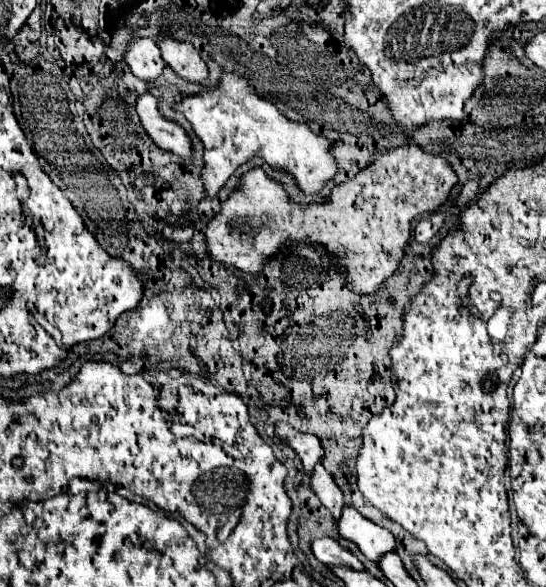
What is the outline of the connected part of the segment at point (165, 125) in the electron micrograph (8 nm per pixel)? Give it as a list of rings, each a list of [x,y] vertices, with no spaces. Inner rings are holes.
[[[141,93],[139,99],[135,101],[135,111],[139,115],[141,127],[145,133],[155,141],[157,147],[171,151],[175,155],[181,155],[183,159],[189,159],[191,155],[191,141],[187,133],[175,125],[173,121],[167,121],[159,109],[157,109],[157,99],[149,93]]]

